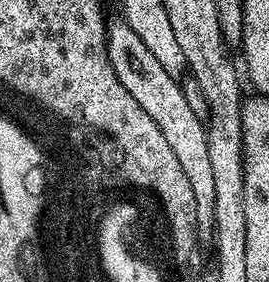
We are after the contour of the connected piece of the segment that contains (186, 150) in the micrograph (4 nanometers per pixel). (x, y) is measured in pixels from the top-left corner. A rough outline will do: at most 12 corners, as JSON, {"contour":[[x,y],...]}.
{"contour":[[124,18],[107,57],[167,137],[195,192],[198,240],[212,240],[215,180],[206,124],[182,84]]}

